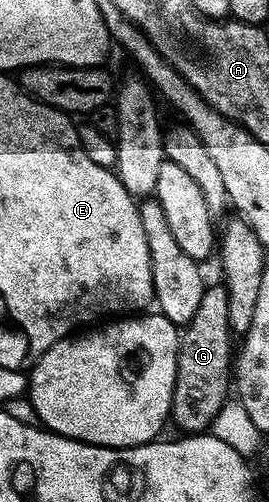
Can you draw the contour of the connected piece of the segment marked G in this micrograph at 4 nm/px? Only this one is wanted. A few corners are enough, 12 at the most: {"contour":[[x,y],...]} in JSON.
{"contour":[[224,284],[177,343],[172,424],[212,426],[231,393]]}

